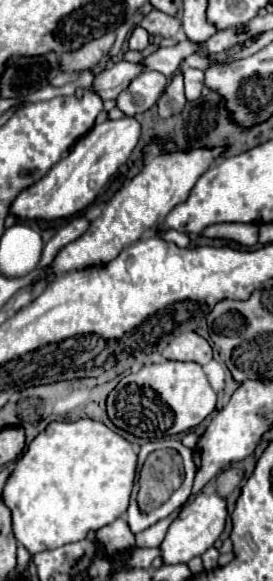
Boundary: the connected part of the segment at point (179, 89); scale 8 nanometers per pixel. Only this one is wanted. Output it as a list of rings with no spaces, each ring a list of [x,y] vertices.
[[[175,74],[171,84],[165,88],[161,98],[157,100],[159,116],[169,118],[173,114],[179,114],[185,108],[185,104],[187,104],[187,100],[185,100],[185,92],[183,92],[183,78],[181,78],[181,74]]]

